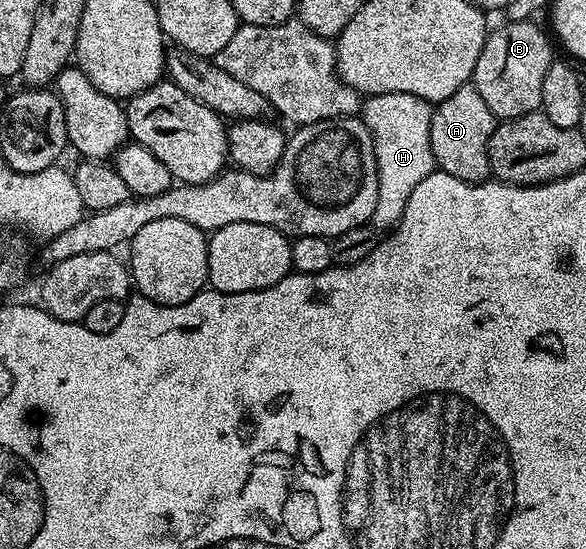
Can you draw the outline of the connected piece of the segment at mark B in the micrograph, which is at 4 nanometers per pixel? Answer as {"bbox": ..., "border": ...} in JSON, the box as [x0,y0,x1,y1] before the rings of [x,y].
{"bbox":[471,20,555,121],"border":[[[514,20],[505,22],[502,28],[497,28],[488,33],[483,42],[483,50],[479,54],[479,62],[475,62],[475,70],[471,81],[472,87],[479,90],[483,102],[491,106],[494,116],[498,121],[510,120],[523,114],[538,111],[543,98],[543,78],[555,59],[553,48],[545,37],[543,29],[533,20]]]}

